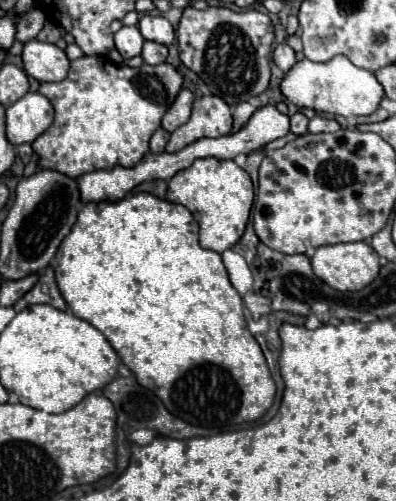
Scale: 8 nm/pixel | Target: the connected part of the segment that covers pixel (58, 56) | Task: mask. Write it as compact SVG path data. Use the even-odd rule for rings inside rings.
M40 40L26 42L22 60L26 74L38 82L60 82L66 78L70 68L70 60L64 50L60 50L56 44Z

